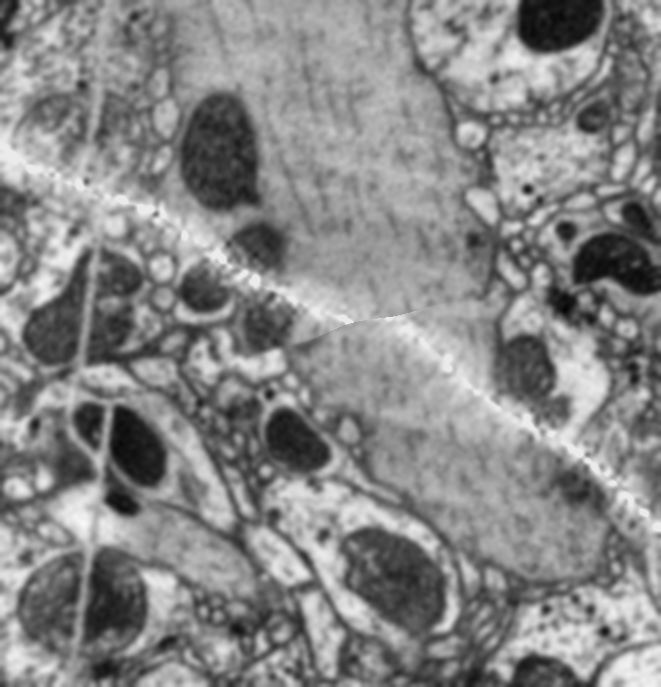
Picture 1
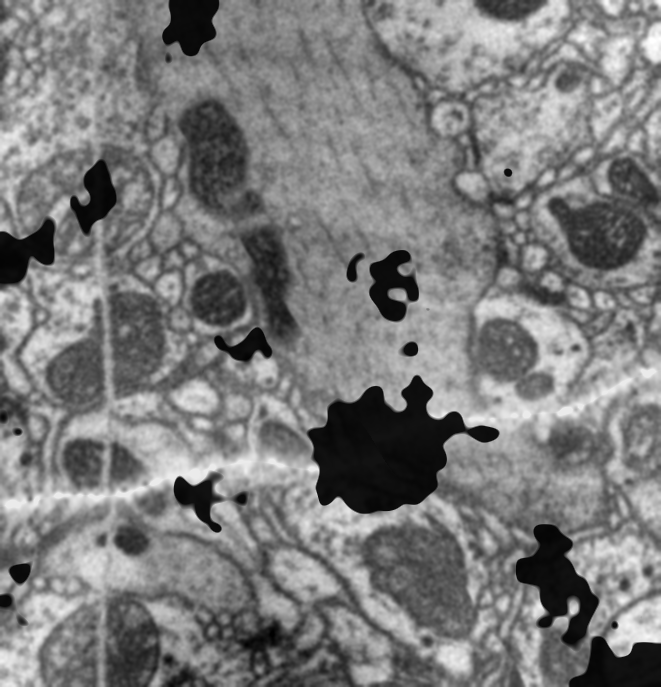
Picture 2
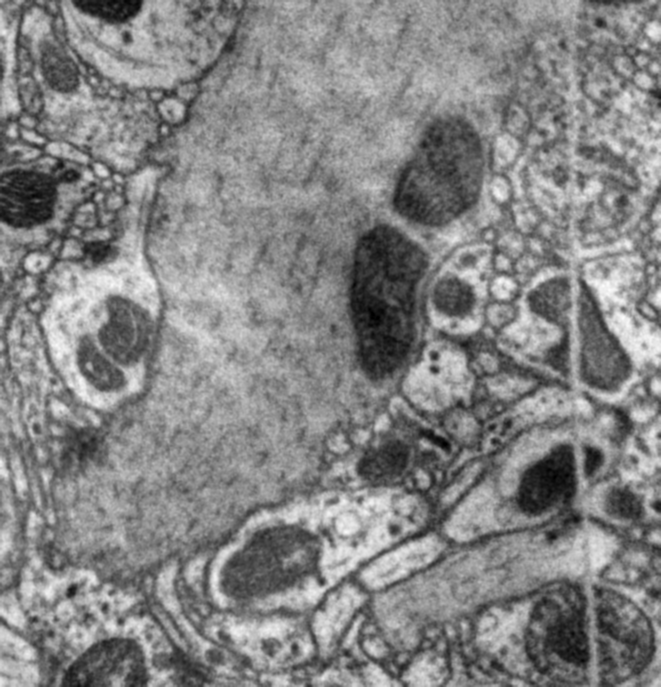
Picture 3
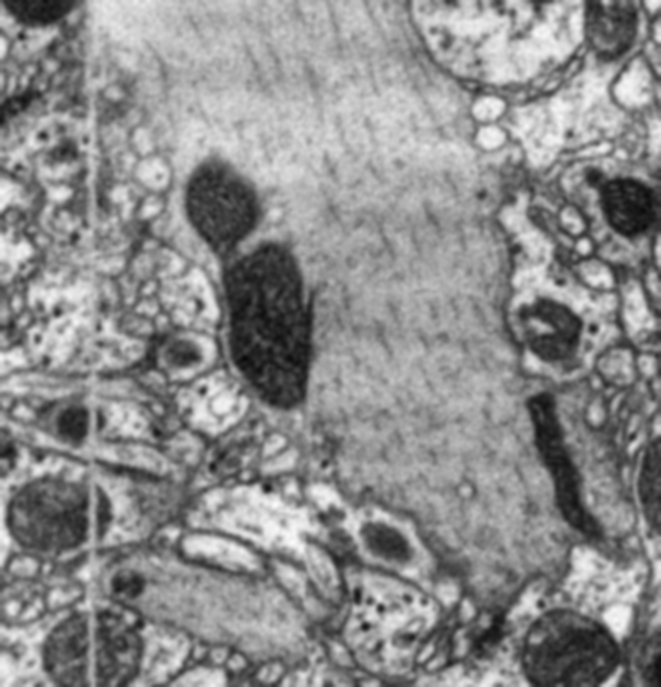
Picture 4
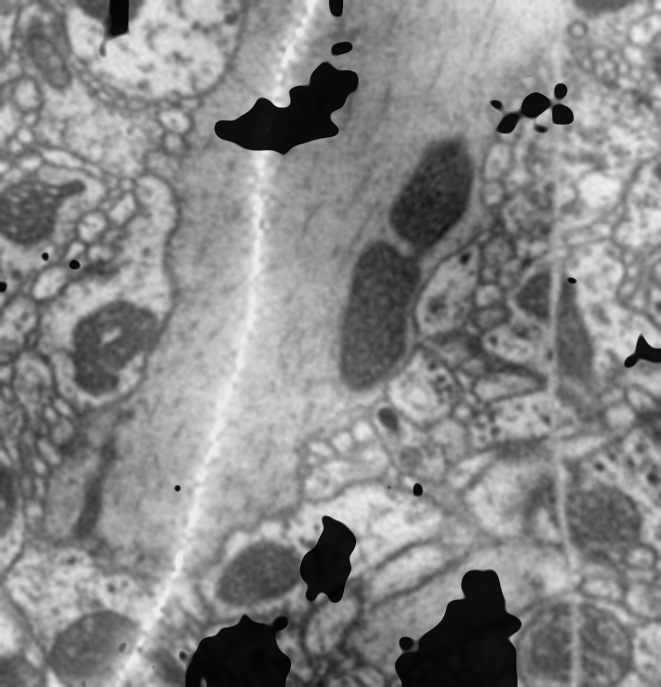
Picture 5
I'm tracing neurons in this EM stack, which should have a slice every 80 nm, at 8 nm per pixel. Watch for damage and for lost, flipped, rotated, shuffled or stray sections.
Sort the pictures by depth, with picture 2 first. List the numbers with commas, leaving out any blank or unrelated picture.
2, 1, 3, 5, 4

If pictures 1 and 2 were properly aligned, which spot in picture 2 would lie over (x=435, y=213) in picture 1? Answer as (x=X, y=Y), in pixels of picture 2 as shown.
(x=431, y=207)

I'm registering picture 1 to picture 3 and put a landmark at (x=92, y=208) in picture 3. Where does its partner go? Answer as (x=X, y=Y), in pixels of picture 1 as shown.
(x=541, y=263)

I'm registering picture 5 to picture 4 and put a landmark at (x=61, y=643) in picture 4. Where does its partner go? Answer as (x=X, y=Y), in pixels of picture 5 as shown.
(x=606, y=639)

